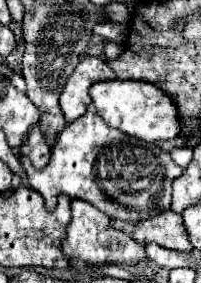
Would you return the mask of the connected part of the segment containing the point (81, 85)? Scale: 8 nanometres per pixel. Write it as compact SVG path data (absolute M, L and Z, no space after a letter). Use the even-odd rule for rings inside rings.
M89 56L81 60L73 74L67 78L67 84L61 92L61 110L67 118L67 122L77 120L85 114L87 106L91 104L89 88L99 80L113 80L115 72L107 66L105 60L97 56Z

